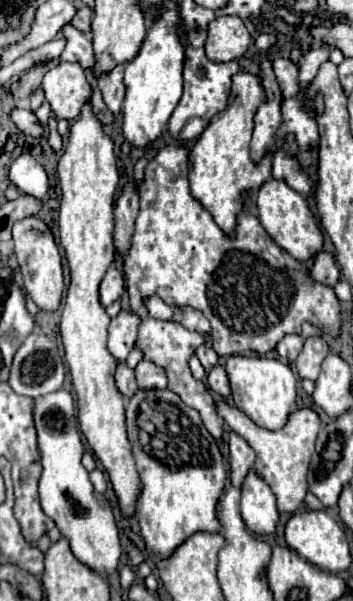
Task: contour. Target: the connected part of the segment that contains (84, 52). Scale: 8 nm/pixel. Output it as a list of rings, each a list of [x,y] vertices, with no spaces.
[[[67,25],[63,31],[65,31],[65,37],[67,37],[67,47],[61,53],[61,61],[75,61],[83,69],[95,71],[97,57],[93,53],[93,41],[85,33],[75,29],[73,25]]]

